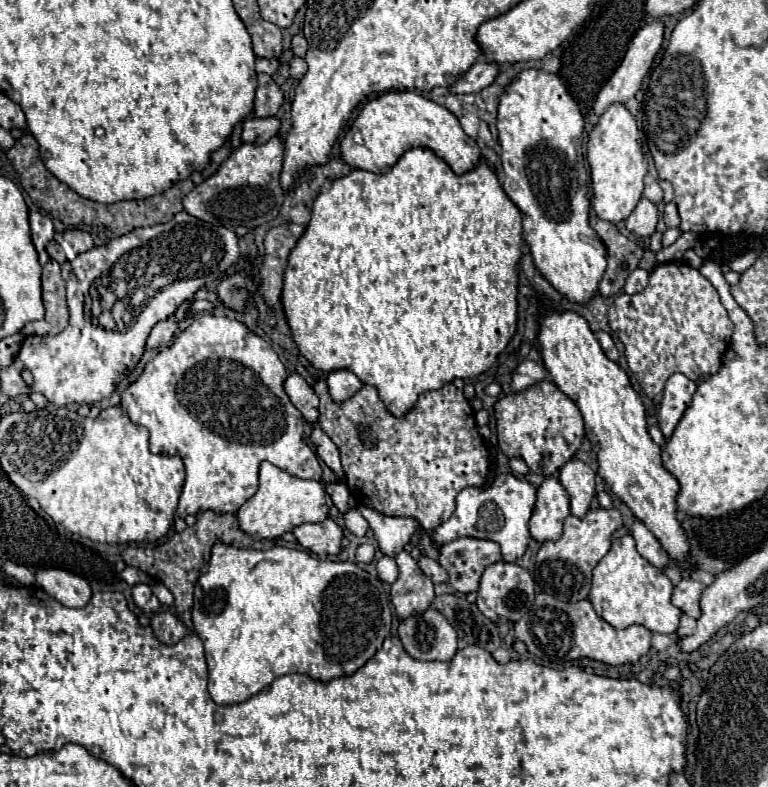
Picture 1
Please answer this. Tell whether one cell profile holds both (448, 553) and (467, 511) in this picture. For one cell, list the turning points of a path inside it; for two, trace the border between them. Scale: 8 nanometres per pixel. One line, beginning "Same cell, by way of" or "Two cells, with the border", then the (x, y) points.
Two cells, with the border (438, 548), (447, 542), (452, 542), (463, 536), (493, 540), (493, 542), (496, 542), (501, 547), (502, 561)

